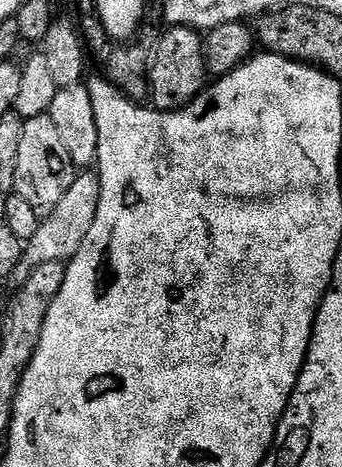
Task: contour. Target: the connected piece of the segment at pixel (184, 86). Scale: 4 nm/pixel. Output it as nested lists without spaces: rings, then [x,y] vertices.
[[[170,27],[154,45],[154,59],[150,63],[150,93],[149,100],[160,113],[177,112],[191,104],[208,87],[209,77],[203,61],[203,36],[196,29]]]

